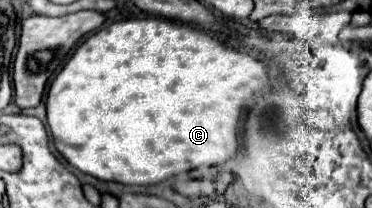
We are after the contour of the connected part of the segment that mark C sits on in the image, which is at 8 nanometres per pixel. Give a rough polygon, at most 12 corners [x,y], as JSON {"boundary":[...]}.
{"boundary":[[160,17],[96,31],[45,103],[78,171],[238,151],[264,63]]}

